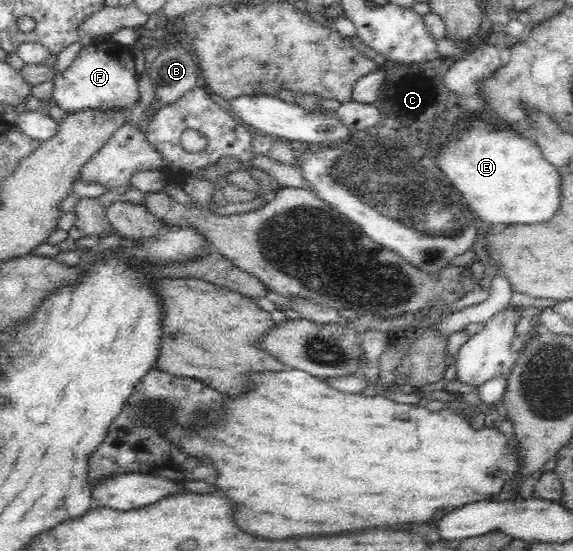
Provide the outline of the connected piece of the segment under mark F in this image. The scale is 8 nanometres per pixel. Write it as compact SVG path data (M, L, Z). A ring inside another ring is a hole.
M96 42L82 45L72 64L53 79L51 98L56 106L67 113L84 108L106 110L106 108L128 108L136 100L138 92L134 60L129 49L112 42Z

